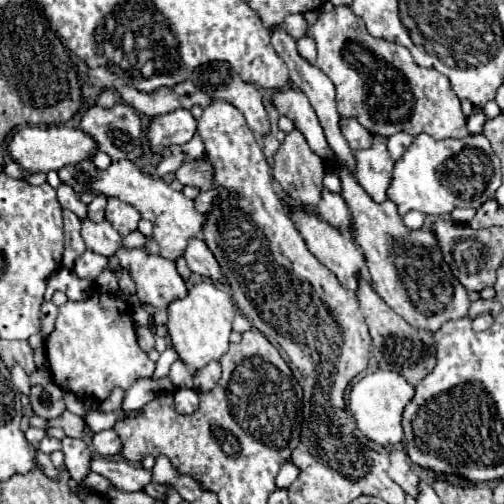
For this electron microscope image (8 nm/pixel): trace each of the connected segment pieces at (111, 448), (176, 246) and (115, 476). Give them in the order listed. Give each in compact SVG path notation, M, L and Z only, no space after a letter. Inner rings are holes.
M103 430L93 436L93 446L101 456L115 456L121 452L121 440L115 430Z
M89 160L77 164L77 170L87 172L93 176L93 182L87 184L93 188L93 192L103 196L115 196L127 204L131 204L135 210L141 212L143 218L149 218L155 226L153 238L159 244L159 254L167 260L177 260L185 254L185 248L191 238L201 236L201 228L205 228L205 214L195 210L195 204L191 198L187 198L183 192L173 190L169 184L165 184L161 178L151 178L149 174L141 172L133 162L119 160L113 162L107 170L95 170Z
M95 458L95 460L91 460L91 472L97 472L97 474L109 478L113 482L113 486L117 486L119 490L125 490L125 492L143 490L145 484L151 482L149 470L135 466L127 460L115 462L109 458Z

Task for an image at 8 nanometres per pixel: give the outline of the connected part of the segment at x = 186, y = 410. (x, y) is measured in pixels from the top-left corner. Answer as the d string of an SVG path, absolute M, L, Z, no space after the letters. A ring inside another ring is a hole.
M177 390L175 394L175 408L179 414L193 414L199 408L199 394L195 390Z

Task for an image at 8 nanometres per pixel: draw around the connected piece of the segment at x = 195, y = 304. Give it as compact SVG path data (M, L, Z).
M209 280L189 288L189 294L185 298L169 304L169 320L167 320L169 336L175 352L179 354L179 360L191 372L201 370L205 364L213 360L215 362L221 360L221 356L229 348L233 316L235 316L235 306L233 306L231 294Z

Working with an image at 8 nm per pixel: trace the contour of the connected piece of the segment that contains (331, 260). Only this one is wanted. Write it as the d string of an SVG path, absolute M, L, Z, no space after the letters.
M295 210L293 220L295 220L307 248L315 254L315 258L321 264L325 264L337 276L337 280L341 280L343 288L349 288L351 292L357 292L357 276L361 276L365 272L365 256L361 256L361 248L357 248L357 244L351 238L341 236L337 232L337 228L319 220L317 216L307 214L305 210Z

